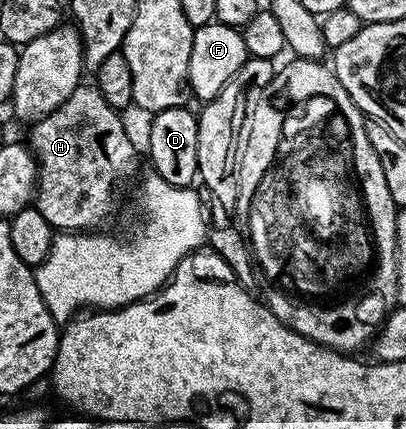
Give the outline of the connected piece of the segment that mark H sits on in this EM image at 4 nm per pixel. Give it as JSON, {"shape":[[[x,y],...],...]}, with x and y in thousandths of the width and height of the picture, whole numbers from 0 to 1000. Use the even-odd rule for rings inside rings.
{"shape":[[[200,196],[187,203],[182,214],[172,214],[172,224],[143,252],[133,252],[133,261],[123,261],[111,275],[96,275],[91,284],[76,287],[79,331],[74,329],[74,347],[89,368],[89,392],[94,399],[94,422],[84,445],[84,485],[94,494],[103,494],[103,503],[113,503],[113,513],[123,520],[131,538],[138,541],[236,541],[266,517],[266,506],[286,490],[286,434],[303,429],[313,415],[325,415],[335,406],[335,340],[325,333],[325,322],[315,315],[315,303],[305,296],[298,259],[283,256],[271,242],[261,242],[261,224],[251,224],[251,214],[236,207],[227,196]]]}

